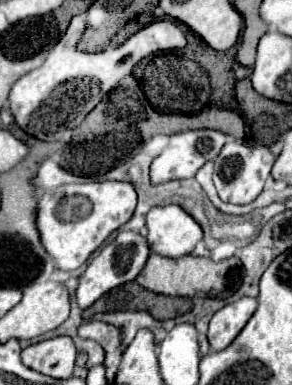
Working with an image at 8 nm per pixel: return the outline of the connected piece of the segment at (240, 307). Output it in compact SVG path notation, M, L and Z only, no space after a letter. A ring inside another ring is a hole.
M246 296L246 298L240 298L238 302L224 306L222 310L218 310L212 316L210 328L208 328L208 340L210 340L212 350L224 350L246 326L246 322L254 314L256 306L258 306L256 298Z

